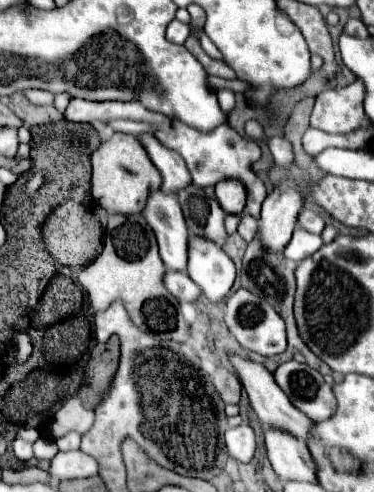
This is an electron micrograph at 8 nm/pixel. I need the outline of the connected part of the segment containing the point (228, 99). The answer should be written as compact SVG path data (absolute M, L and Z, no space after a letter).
M220 89L218 91L218 101L220 101L220 107L228 113L234 109L234 91L232 89Z

